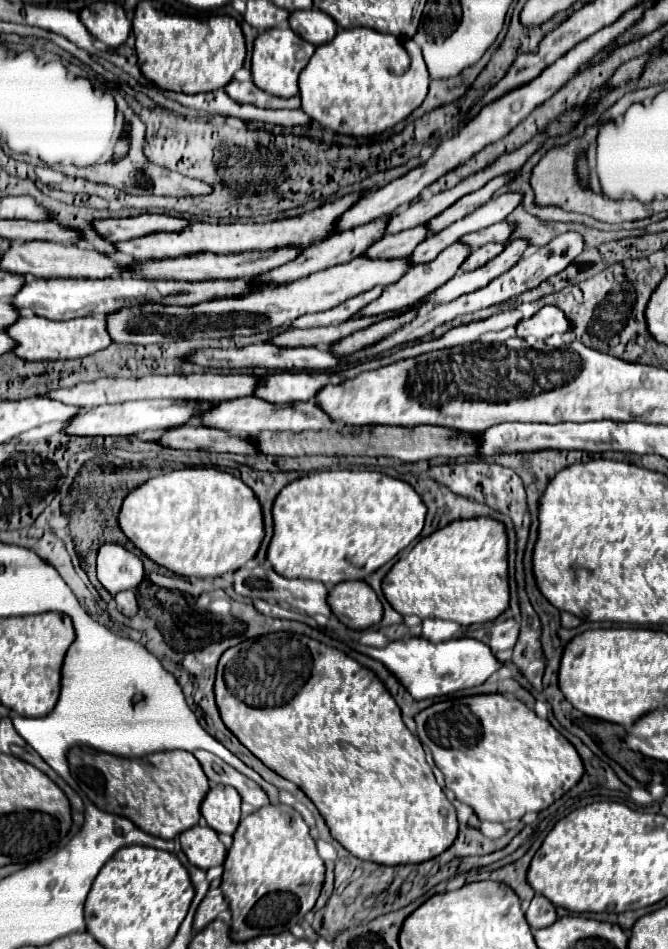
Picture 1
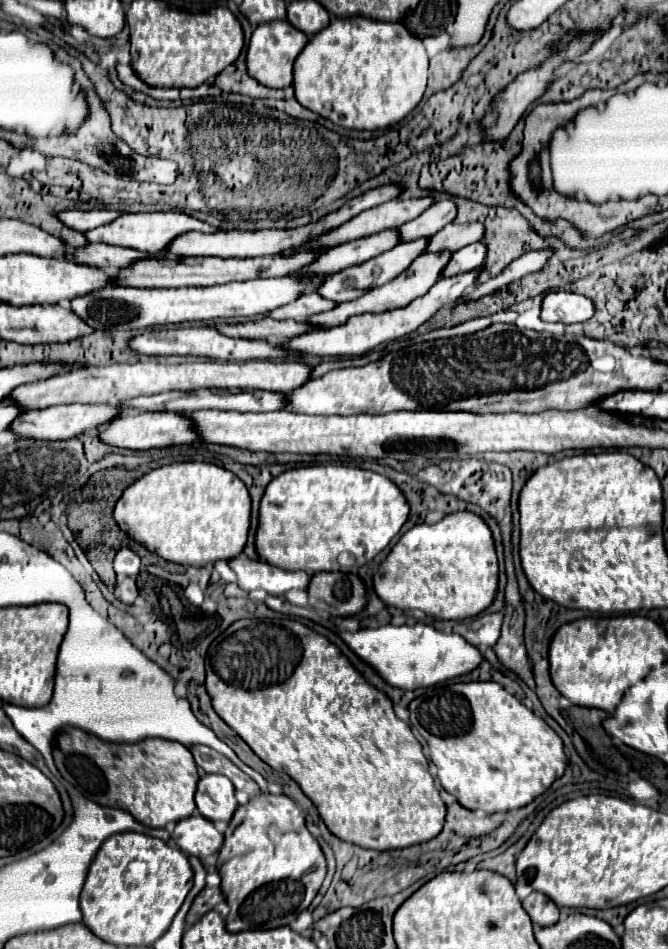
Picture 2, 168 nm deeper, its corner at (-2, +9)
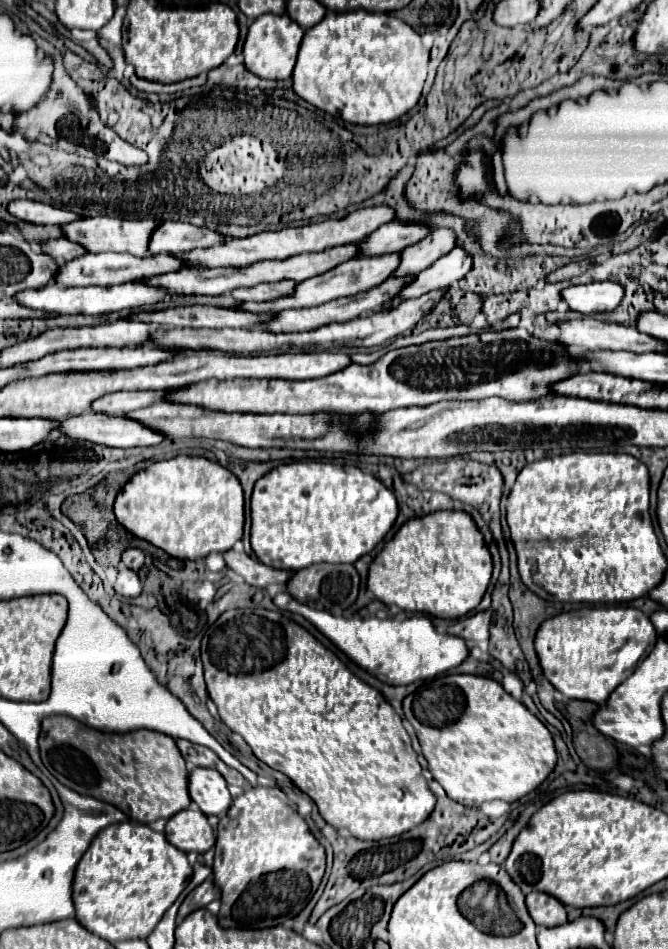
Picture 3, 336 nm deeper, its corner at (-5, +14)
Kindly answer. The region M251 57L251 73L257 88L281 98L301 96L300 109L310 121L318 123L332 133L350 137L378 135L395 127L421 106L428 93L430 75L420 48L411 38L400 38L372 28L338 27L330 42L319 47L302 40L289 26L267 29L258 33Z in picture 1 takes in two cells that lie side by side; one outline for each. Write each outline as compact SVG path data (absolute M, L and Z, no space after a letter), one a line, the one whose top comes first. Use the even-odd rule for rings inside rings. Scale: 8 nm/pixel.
M289 26L267 29L258 33L251 57L251 73L257 88L281 98L291 98L299 94L299 73L307 66L316 47L302 40Z
M338 27L333 40L316 47L309 63L299 73L300 109L310 121L332 133L357 138L384 133L406 119L427 97L430 75L421 49L411 38L400 38L372 28Z

